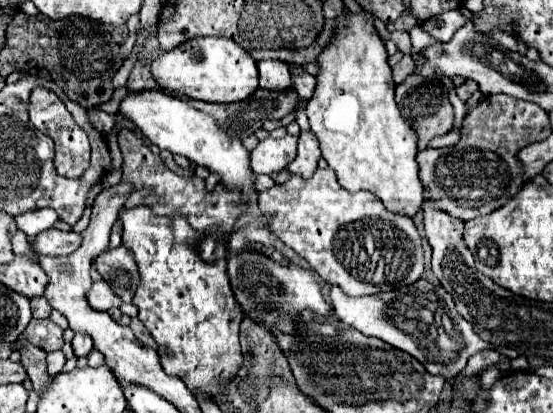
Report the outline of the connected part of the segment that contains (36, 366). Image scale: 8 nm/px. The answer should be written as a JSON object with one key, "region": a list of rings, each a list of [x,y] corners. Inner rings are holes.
{"region":[[[20,339],[20,355],[22,355],[22,365],[24,369],[28,371],[29,378],[23,381],[23,385],[27,391],[32,391],[34,383],[34,391],[40,391],[44,389],[44,385],[48,385],[50,377],[46,375],[46,369],[44,369],[44,357],[46,357],[46,351],[32,345],[28,339]]]}

